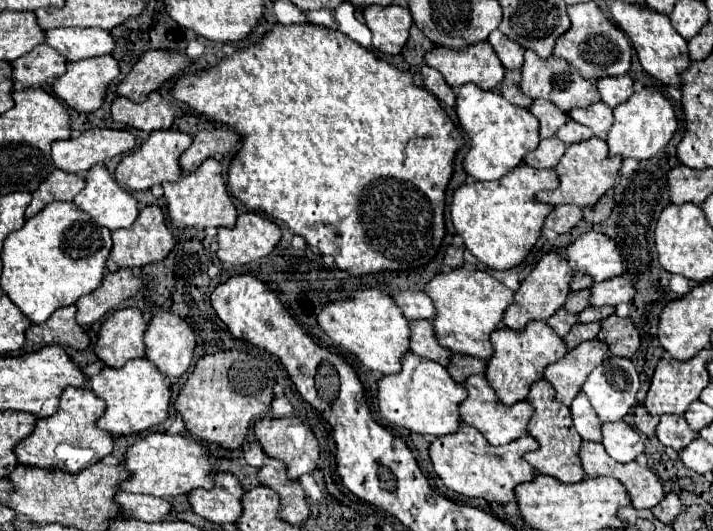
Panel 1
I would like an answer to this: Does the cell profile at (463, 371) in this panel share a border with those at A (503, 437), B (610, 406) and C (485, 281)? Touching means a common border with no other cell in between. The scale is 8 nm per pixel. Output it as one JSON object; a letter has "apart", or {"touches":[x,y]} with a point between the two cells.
{"A":{"touches":[473,374]},"B":"apart","C":{"touches":[469,355]}}

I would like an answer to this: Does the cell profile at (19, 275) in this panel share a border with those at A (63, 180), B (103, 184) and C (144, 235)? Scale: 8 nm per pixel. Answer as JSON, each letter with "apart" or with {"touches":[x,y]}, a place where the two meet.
{"A":{"touches":[48,204]},"B":{"touches":[91,217]},"C":{"touches":[109,252]}}

